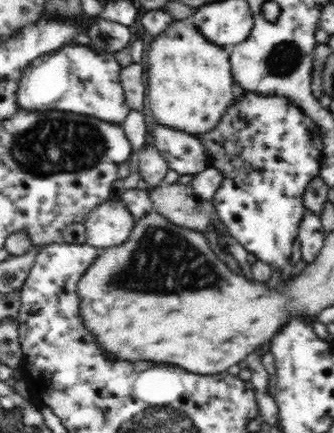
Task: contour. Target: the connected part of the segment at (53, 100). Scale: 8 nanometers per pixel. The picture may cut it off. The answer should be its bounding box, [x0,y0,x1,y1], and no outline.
[17,45,131,124]

